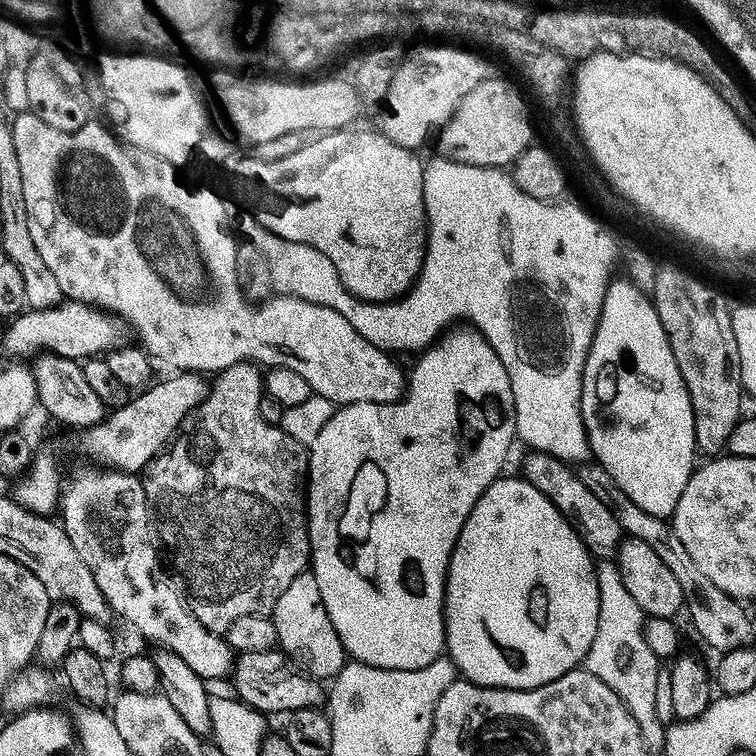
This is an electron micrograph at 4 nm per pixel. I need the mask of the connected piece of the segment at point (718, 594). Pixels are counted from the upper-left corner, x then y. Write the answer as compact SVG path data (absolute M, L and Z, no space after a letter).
M658 516L658 522L661 524L654 528L654 544L650 546L650 550L654 550L654 554L658 554L662 562L666 562L674 578L678 578L686 597L686 612L692 615L693 628L710 647L717 648L717 653L723 654L730 650L749 647L753 643L752 620L744 609L745 605L734 597L727 596L702 574L701 568L690 558L689 551L682 546L671 523L665 517Z

